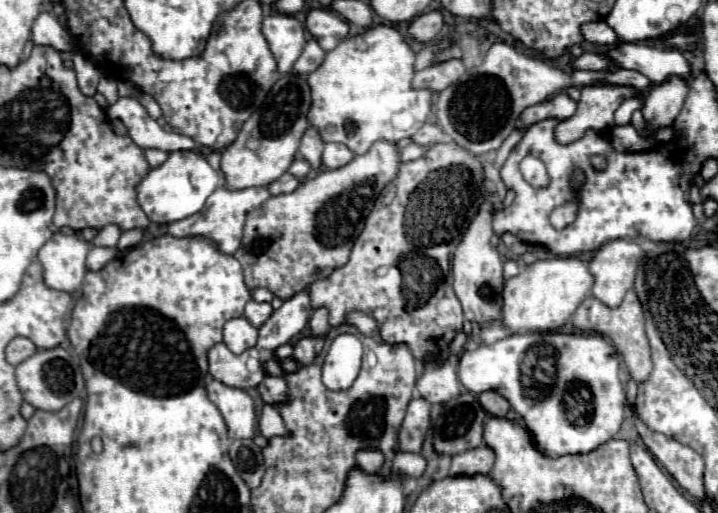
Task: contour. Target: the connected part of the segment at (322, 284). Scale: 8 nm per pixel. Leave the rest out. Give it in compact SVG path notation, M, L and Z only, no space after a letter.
M434 144L428 154L420 156L418 160L404 162L398 176L386 184L378 196L370 216L366 218L362 234L354 242L348 264L310 286L312 308L326 308L330 312L330 326L344 324L350 312L372 316L378 322L380 342L392 346L406 344L412 348L414 358L422 362L430 360L428 352L440 352L444 346L450 346L464 324L462 306L452 290L450 254L456 250L466 232L466 224L470 224L474 212L478 210L482 190L482 164L456 144Z

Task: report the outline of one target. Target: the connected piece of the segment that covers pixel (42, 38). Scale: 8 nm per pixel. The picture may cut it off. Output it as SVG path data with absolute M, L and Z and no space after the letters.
M42 12L36 18L36 22L32 26L32 44L34 46L50 46L60 52L74 50L70 32L66 32L66 28L58 22L58 18L48 12Z

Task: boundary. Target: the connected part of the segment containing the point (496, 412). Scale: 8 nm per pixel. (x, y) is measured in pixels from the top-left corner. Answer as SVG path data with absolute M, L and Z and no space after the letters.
M482 392L482 394L478 396L478 400L480 400L482 408L484 408L490 416L504 418L504 416L508 414L508 410L510 410L510 404L508 404L502 396L498 396L496 392Z

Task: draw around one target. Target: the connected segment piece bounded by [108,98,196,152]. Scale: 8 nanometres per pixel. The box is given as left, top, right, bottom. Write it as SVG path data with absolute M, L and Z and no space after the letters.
M118 98L114 106L108 110L110 118L120 118L128 128L128 136L140 148L158 148L164 152L174 150L196 150L196 142L188 136L180 136L176 132L166 132L152 120L146 108L136 98Z

